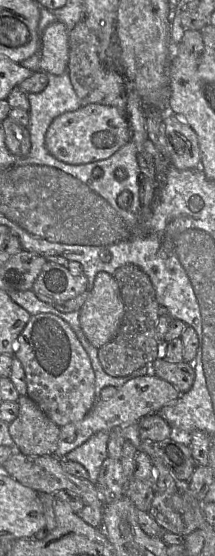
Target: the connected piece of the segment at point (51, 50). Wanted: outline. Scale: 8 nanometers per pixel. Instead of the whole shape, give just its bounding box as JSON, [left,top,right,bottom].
[38,21,69,75]

